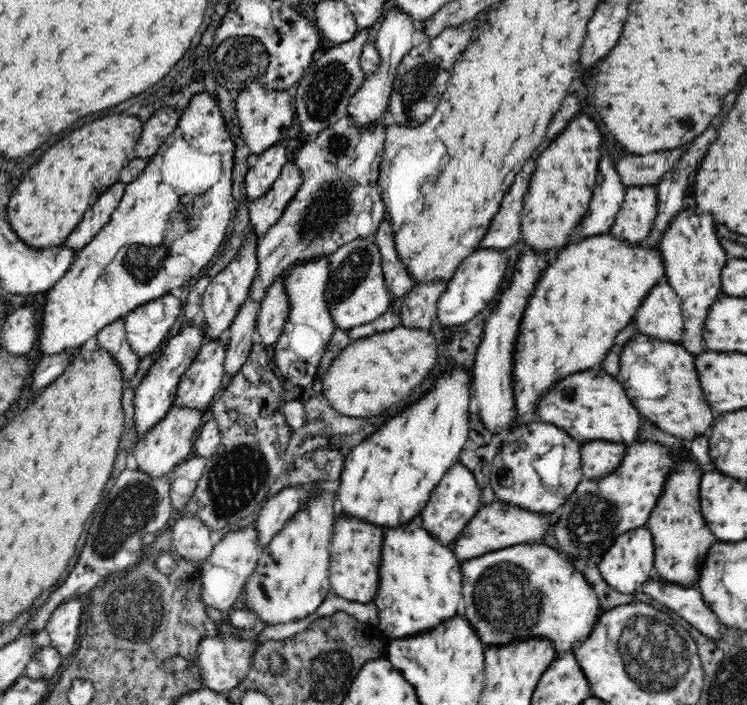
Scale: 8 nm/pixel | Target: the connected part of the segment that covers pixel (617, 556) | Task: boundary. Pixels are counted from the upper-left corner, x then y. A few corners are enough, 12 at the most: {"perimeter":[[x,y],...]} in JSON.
{"perimeter":[[653,534],[618,536],[597,565],[608,586],[641,591],[655,575]]}

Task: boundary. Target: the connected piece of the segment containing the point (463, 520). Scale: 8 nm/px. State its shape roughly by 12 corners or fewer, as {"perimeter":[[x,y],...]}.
{"perimeter":[[458,461],[418,521],[451,548],[482,507],[474,474]]}

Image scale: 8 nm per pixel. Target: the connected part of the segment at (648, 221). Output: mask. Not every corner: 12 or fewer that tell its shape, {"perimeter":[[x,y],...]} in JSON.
{"perimeter":[[656,184],[627,188],[609,233],[643,242],[656,218]]}

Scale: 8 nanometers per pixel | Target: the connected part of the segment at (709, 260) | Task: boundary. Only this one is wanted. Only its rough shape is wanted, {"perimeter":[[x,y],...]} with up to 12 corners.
{"perimeter":[[678,212],[659,250],[681,299],[680,344],[706,352],[729,256],[712,216]]}

